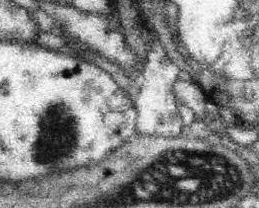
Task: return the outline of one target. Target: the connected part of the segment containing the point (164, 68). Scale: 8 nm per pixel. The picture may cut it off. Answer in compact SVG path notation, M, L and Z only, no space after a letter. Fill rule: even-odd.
M158 38L152 46L147 46L148 59L143 72L143 85L135 98L137 126L135 129L146 133L160 133L177 137L184 130L184 120L180 114L180 101L175 93L176 76L179 70L171 63Z

